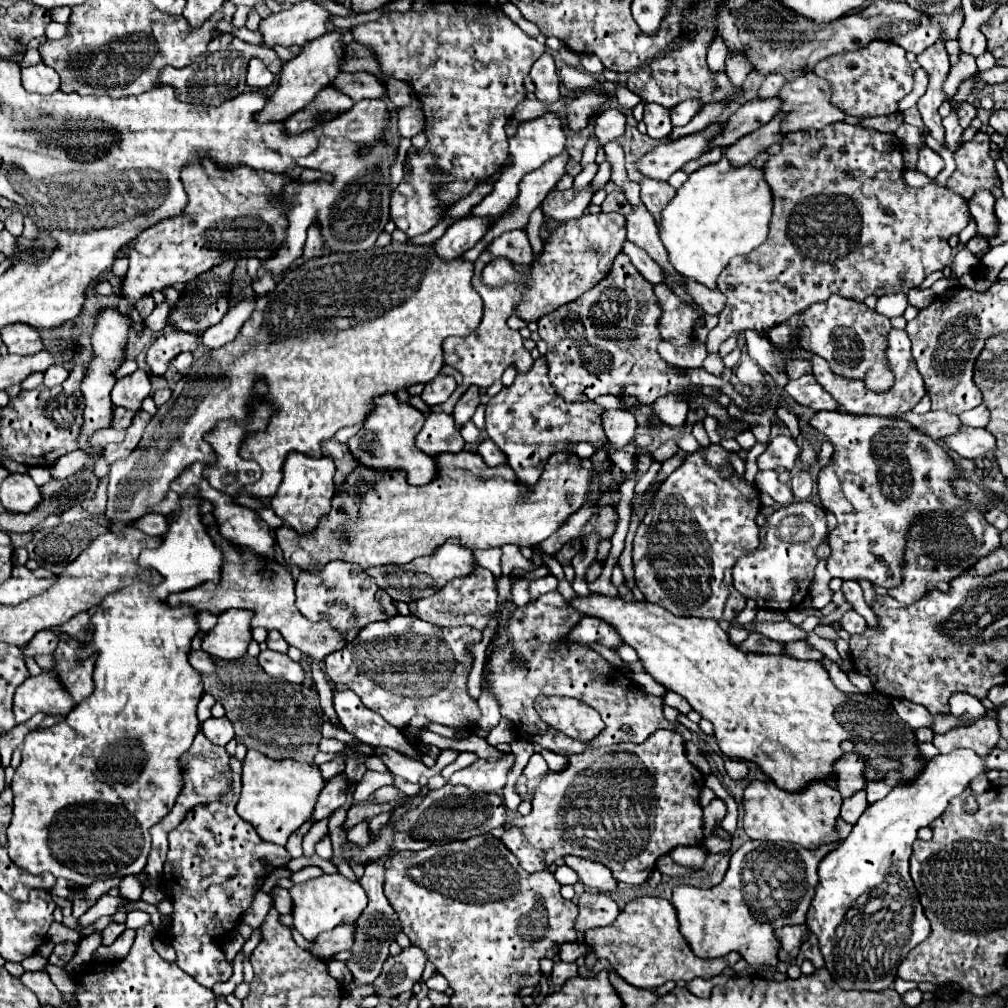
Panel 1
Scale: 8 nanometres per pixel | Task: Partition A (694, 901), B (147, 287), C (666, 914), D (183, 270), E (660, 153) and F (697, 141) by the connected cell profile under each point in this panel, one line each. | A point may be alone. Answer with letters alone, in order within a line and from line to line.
A
B D
C
E F

